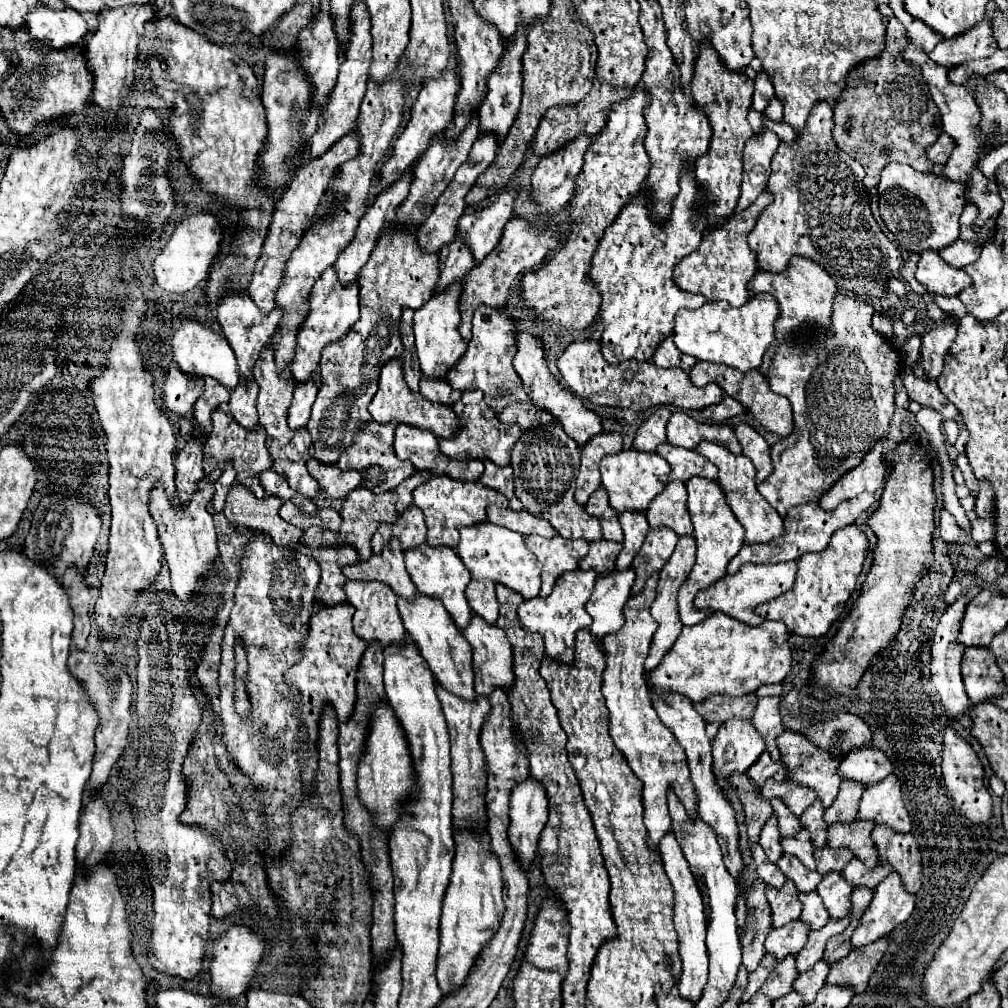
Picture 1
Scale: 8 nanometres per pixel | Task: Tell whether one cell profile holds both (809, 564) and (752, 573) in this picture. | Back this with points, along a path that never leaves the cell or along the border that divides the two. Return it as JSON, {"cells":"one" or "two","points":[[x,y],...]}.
{"cells":"two","points":[[764,620],[762,616],[755,612],[755,608],[759,604],[764,604],[777,596],[781,596],[787,590],[791,590],[796,578],[796,561]]}

